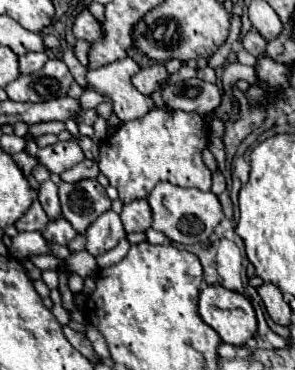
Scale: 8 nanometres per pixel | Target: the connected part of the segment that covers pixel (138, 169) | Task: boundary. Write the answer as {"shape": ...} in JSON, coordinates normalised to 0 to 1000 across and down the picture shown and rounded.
{"shape":[[[515,297],[502,314],[420,330],[380,368],[366,368],[339,389],[339,465],[373,486],[373,497],[400,514],[407,541],[420,551],[441,551],[447,541],[495,535],[508,514],[536,492],[576,492],[624,508],[671,508],[671,514],[712,514],[719,465],[685,438],[685,405],[705,395],[705,335],[698,324],[664,303],[563,303],[563,297]]]}

